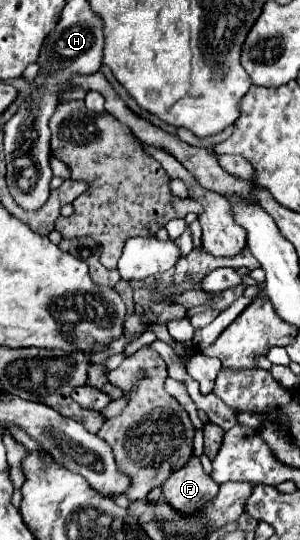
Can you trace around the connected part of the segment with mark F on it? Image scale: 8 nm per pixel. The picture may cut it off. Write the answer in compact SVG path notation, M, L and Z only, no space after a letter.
M196 457L190 463L170 475L170 479L162 485L164 499L174 511L182 515L194 515L204 509L204 505L218 495L218 485L210 475L204 473L200 461Z

